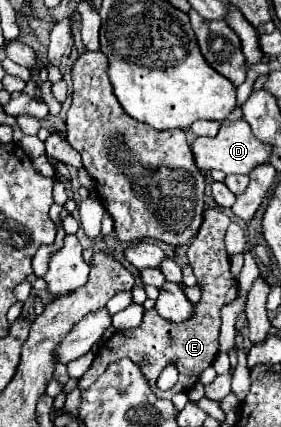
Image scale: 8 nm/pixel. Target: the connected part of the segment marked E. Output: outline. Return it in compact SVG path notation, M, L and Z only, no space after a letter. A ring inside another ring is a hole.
M207 208L203 212L201 230L195 234L195 238L189 244L189 250L187 250L189 264L191 264L191 268L197 276L197 282L201 286L201 292L203 292L203 300L199 304L195 304L193 318L183 322L183 324L171 324L171 322L163 320L155 312L155 308L145 310L143 322L137 328L119 330L105 344L101 344L91 368L79 380L79 388L89 388L103 374L103 370L109 364L113 364L115 360L121 360L121 358L131 358L141 368L141 372L147 376L151 390L159 398L171 400L175 394L187 392L189 388L195 386L195 382L199 380L199 374L207 366L213 364L213 360L219 352L217 336L219 336L219 326L221 326L221 308L225 304L233 302L237 298L237 292L239 292L239 284L233 278L233 274L229 272L229 254L227 254L225 242L223 242L229 224L231 224L231 218L227 214L223 214L219 208ZM169 360L173 360L179 368L179 382L169 392L161 392L155 386L155 382L157 382L161 370L169 364Z

